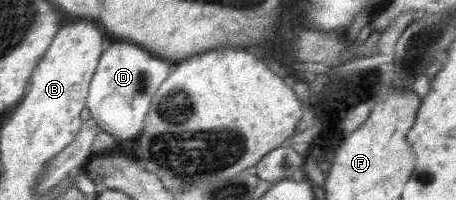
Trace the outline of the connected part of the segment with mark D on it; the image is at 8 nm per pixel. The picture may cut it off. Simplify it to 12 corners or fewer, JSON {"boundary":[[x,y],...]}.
{"boundary":[[107,42],[86,106],[121,141],[142,135],[172,65]]}

